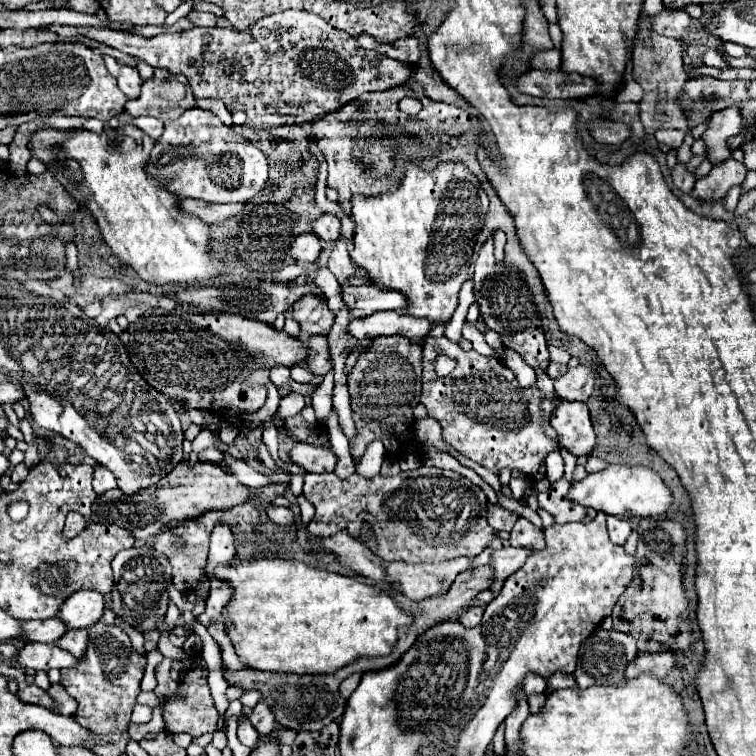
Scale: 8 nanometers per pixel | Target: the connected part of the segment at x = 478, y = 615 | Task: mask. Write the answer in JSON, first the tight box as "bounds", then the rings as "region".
{"bounds":[460,605,484,629],"region":[[[474,605],[474,607],[470,607],[470,609],[466,609],[466,611],[460,613],[460,623],[464,627],[472,629],[472,627],[476,627],[482,621],[482,615],[484,615],[484,609],[478,607],[478,605]]]}

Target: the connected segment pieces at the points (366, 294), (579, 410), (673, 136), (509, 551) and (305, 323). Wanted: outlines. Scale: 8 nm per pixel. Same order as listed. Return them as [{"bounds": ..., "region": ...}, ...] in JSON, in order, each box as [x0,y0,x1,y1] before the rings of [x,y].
[{"bounds":[342,285,408,317],"region":[[[348,285],[342,289],[342,299],[346,301],[352,317],[366,317],[376,311],[400,311],[408,307],[406,295],[398,291],[386,291],[376,285]]]},{"bounds":[550,401,596,455],"region":[[[562,401],[550,419],[558,433],[558,441],[564,449],[574,455],[590,455],[596,447],[596,435],[592,429],[590,413],[586,403]]]},{"bounds":[654,129,684,147],"region":[[[662,129],[662,131],[656,131],[654,137],[658,143],[672,145],[672,147],[680,147],[684,133],[682,131],[674,131],[674,129]]]},{"bounds":[492,547,532,593],"region":[[[506,547],[506,549],[498,549],[492,553],[492,569],[494,569],[494,583],[492,583],[492,591],[498,593],[504,585],[504,581],[518,571],[518,567],[522,567],[522,563],[528,559],[528,555],[532,553],[532,549],[528,547]]]},{"bounds":[292,295,334,335],"region":[[[304,295],[298,303],[294,303],[292,311],[306,335],[326,335],[334,323],[334,313],[328,309],[324,299],[318,299],[318,295]]]}]

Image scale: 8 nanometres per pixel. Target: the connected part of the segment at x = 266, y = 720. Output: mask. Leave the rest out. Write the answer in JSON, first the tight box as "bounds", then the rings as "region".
{"bounds":[248,699,274,735],"region":[[[262,699],[258,701],[258,705],[254,707],[252,715],[248,715],[250,723],[256,727],[256,731],[260,735],[268,735],[268,731],[272,731],[274,727],[274,713],[270,711],[270,707],[266,707],[266,703],[262,703]]]}

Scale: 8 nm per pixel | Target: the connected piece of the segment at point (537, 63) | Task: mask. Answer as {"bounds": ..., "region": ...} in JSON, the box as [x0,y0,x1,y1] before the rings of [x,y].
{"bounds":[530,49,562,71],"region":[[[550,49],[550,51],[538,51],[530,65],[534,69],[544,69],[544,71],[558,71],[562,65],[562,55],[558,49]]]}

